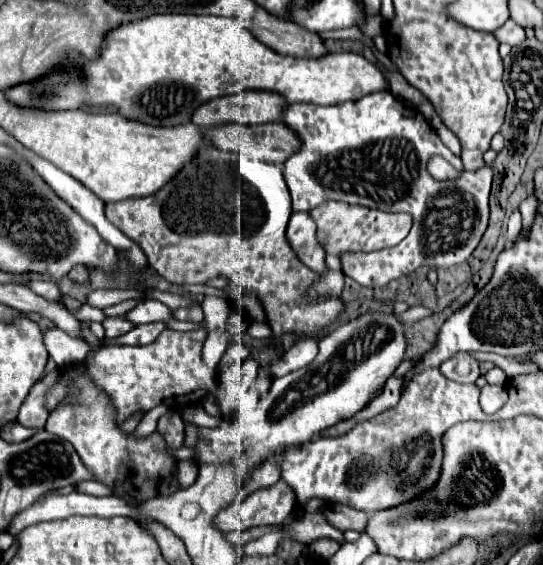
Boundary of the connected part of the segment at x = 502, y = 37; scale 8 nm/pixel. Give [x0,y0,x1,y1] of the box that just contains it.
[494,19,526,45]

